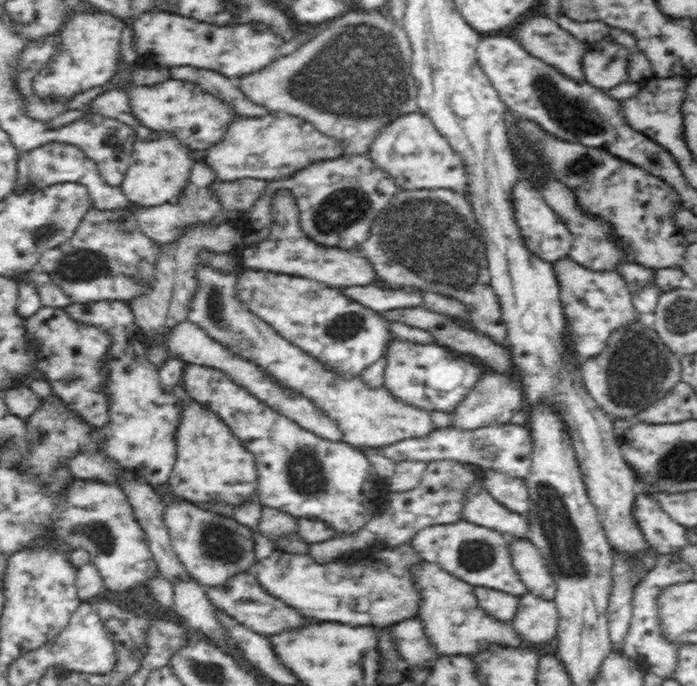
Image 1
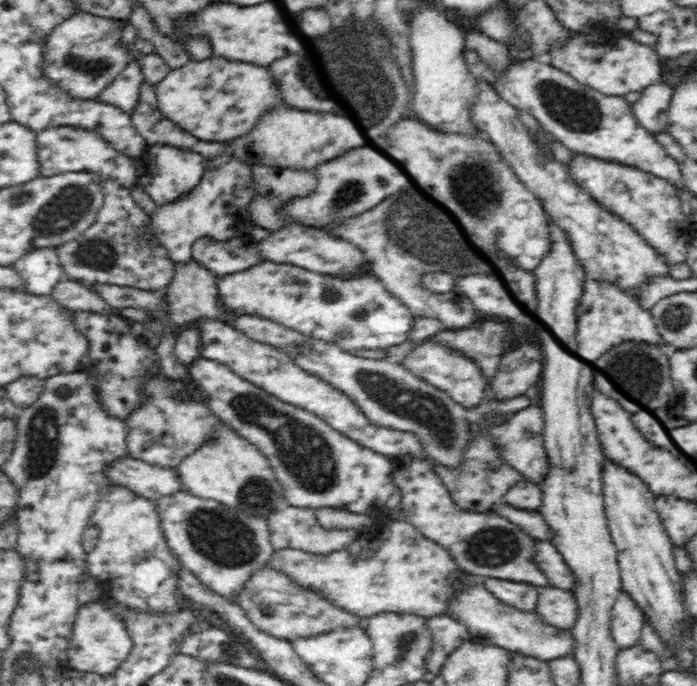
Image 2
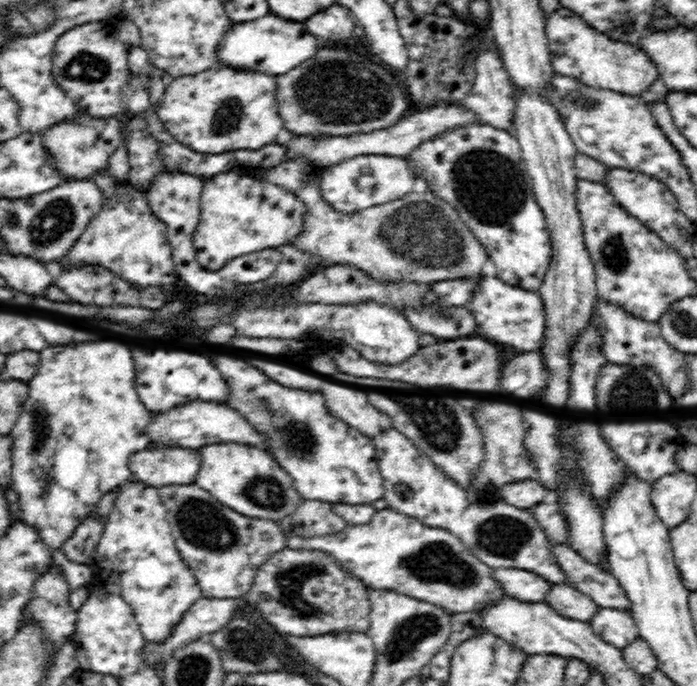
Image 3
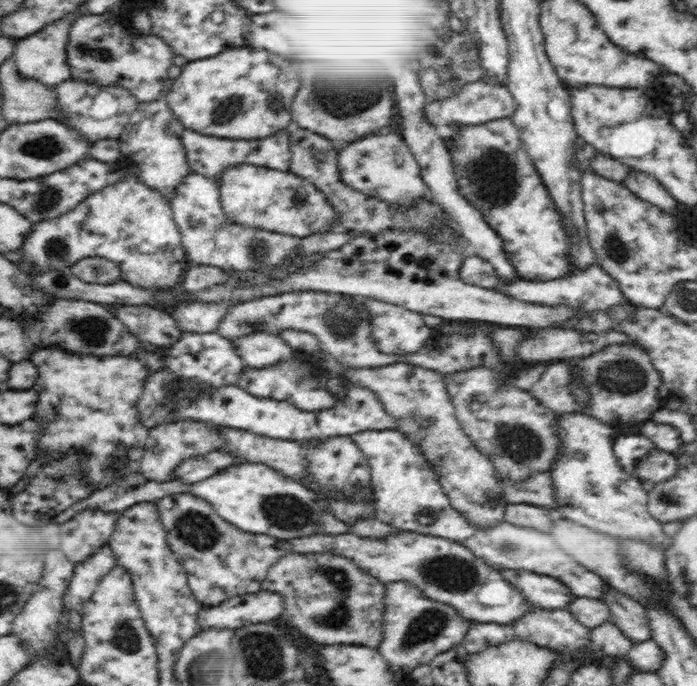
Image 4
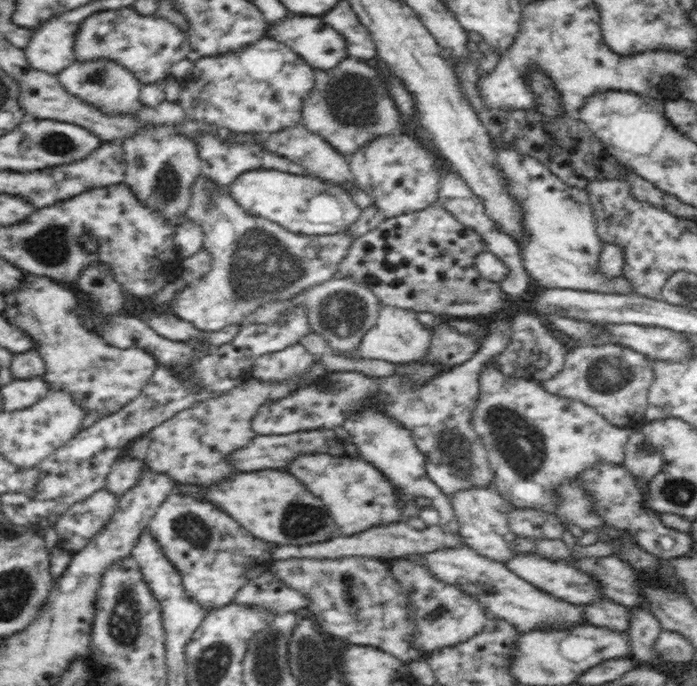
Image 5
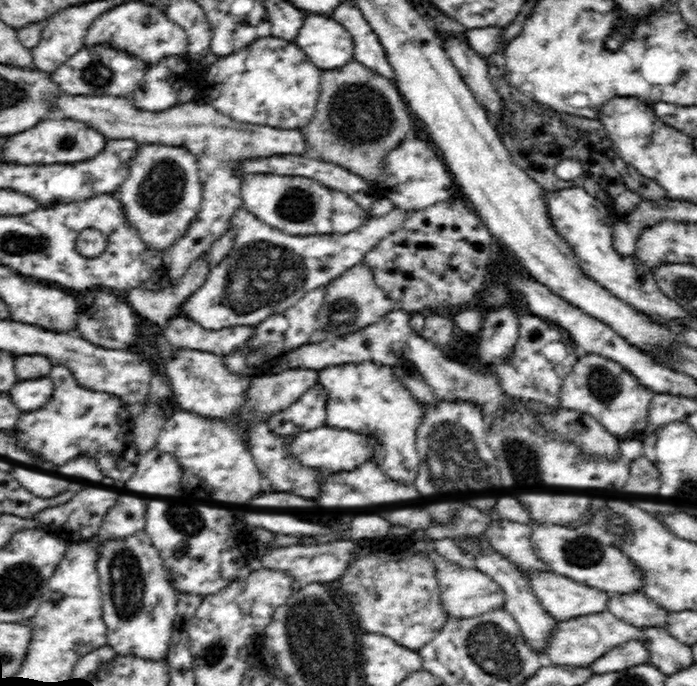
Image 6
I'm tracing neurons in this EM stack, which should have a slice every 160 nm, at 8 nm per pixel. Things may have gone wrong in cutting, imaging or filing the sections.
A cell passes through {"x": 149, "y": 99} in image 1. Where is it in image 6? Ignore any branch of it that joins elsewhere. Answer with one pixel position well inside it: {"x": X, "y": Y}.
{"x": 272, "y": 83}

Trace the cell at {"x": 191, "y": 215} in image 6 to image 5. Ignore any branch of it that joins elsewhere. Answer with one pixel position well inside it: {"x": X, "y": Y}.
{"x": 163, "y": 165}

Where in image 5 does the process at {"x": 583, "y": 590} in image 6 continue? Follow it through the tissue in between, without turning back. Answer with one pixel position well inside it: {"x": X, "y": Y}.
{"x": 509, "y": 598}

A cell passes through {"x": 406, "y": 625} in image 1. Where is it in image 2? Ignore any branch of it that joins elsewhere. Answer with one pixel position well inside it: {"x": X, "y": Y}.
{"x": 447, "y": 635}

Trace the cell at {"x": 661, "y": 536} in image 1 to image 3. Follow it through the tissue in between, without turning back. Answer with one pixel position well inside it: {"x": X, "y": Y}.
{"x": 673, "y": 498}

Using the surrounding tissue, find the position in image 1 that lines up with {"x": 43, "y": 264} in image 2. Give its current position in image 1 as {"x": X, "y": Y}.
{"x": 37, "y": 269}

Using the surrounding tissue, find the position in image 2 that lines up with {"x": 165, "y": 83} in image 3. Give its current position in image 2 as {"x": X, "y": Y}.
{"x": 176, "y": 66}

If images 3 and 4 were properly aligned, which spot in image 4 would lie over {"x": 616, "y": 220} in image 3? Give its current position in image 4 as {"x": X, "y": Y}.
{"x": 617, "y": 210}

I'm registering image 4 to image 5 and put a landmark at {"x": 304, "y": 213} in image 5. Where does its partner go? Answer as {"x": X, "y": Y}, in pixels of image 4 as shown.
{"x": 304, "y": 213}

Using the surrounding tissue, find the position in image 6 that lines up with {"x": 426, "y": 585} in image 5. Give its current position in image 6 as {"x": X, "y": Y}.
{"x": 427, "y": 570}

